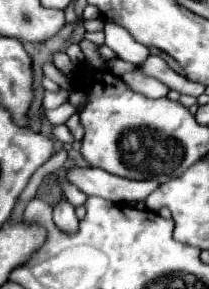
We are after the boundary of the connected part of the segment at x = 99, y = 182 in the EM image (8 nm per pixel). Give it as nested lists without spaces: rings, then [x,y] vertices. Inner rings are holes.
[[[73,167],[67,171],[69,183],[77,185],[85,195],[97,195],[117,203],[145,201],[149,193],[157,189],[157,181],[131,181],[111,173],[105,173],[95,167]]]

